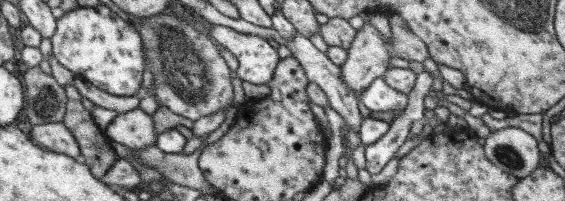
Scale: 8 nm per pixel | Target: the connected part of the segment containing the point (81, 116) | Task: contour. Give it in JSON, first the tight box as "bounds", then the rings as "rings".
{"bounds":[62,84,117,179],"rings":[[[72,84],[64,85],[64,93],[66,107],[62,123],[78,144],[79,160],[89,167],[96,179],[100,179],[117,159],[110,139],[99,130],[90,112],[81,105],[80,94]]]}

